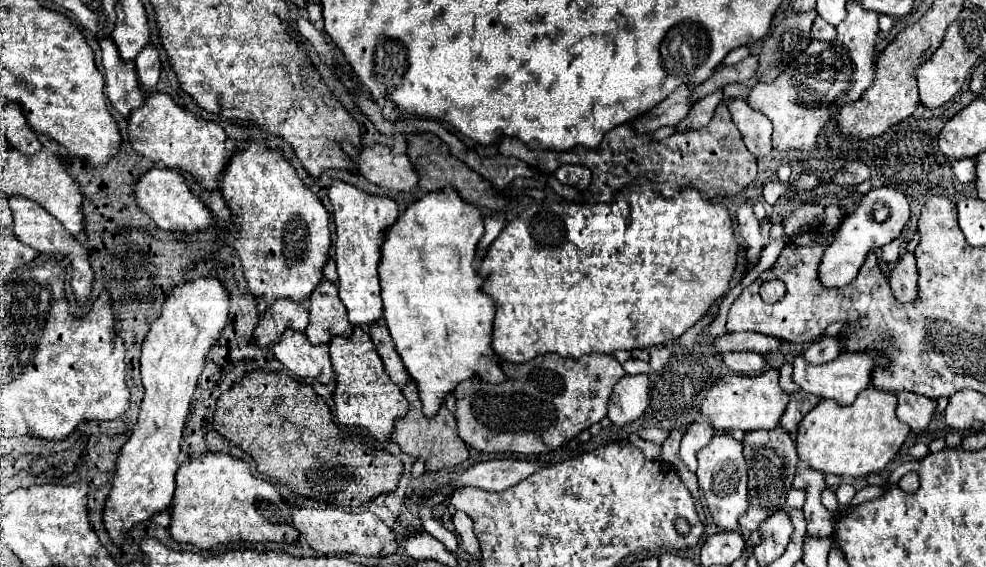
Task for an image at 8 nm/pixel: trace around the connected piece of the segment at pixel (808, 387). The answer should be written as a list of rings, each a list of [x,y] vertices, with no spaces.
[[[843,351],[837,359],[829,361],[829,363],[821,363],[821,365],[811,365],[803,359],[803,355],[795,355],[793,359],[793,379],[795,383],[801,385],[803,391],[819,395],[823,399],[835,399],[843,405],[851,405],[859,391],[871,387],[871,375],[877,367],[889,367],[891,359],[885,357],[881,351],[857,351],[857,353],[849,353]]]

